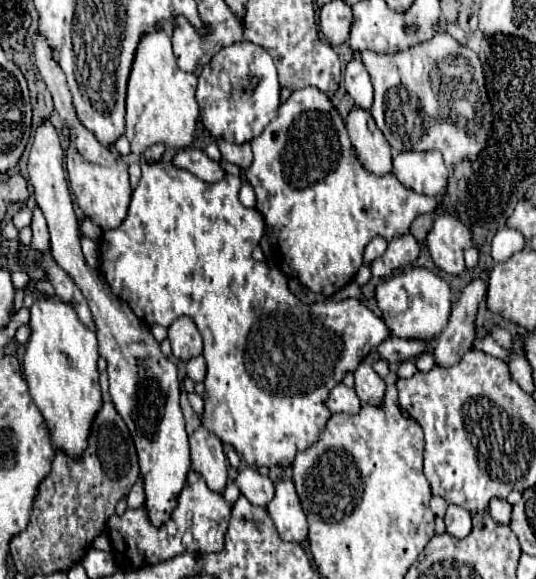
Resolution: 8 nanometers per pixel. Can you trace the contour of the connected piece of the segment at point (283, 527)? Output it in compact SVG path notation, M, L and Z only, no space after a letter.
M279 480L275 484L275 498L267 504L267 512L283 542L303 544L307 540L309 524L291 480Z

